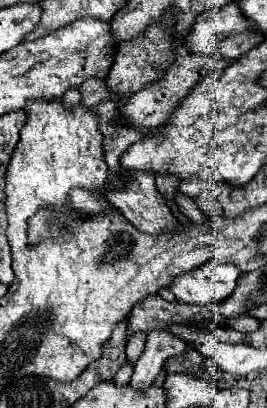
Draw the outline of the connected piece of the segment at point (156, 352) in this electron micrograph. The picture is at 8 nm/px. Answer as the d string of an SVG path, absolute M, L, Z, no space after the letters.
M166 330L148 332L146 348L136 362L136 370L132 374L130 386L136 390L148 388L154 382L154 378L158 376L158 372L162 370L166 358L184 354L184 348L188 348L188 344Z

